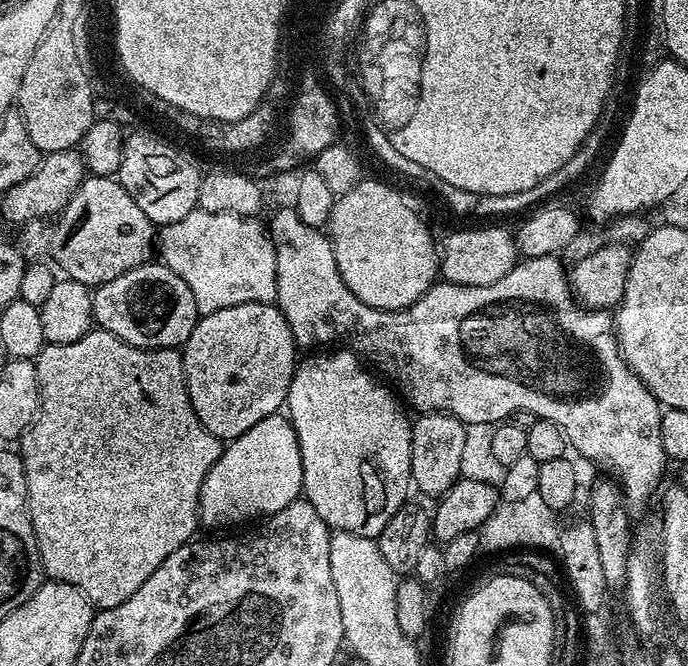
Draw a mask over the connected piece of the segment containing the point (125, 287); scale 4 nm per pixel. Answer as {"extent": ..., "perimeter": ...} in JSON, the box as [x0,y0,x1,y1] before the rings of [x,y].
{"extent":[92,262,198,349],"perimeter":[[[149,262],[138,266],[134,270],[130,270],[126,274],[122,274],[118,278],[114,278],[114,282],[106,282],[105,284],[99,285],[92,293],[92,318],[93,321],[103,331],[114,334],[122,342],[126,342],[130,346],[138,346],[139,348],[175,348],[179,349],[184,343],[190,338],[190,334],[194,330],[196,321],[198,319],[198,313],[194,306],[194,294],[190,294],[190,286],[186,286],[186,282],[182,282],[182,278],[178,278],[178,274],[174,274],[174,270],[170,270],[166,267],[163,262]]]}

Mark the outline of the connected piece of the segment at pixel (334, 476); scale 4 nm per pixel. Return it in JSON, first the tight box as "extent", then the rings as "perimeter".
{"extent":[286,350,412,538],"perimeter":[[[324,350],[319,354],[305,355],[308,357],[305,360],[303,357],[296,365],[296,373],[292,375],[290,390],[288,391],[286,415],[294,426],[296,437],[300,443],[300,453],[302,454],[302,478],[304,479],[302,496],[303,499],[310,502],[310,506],[314,506],[314,510],[318,510],[318,515],[322,517],[322,522],[326,522],[329,529],[377,538],[382,534],[383,527],[386,526],[390,518],[409,499],[408,488],[410,489],[412,484],[412,420],[410,416],[404,413],[405,405],[398,399],[397,393],[383,379],[373,375],[361,357],[351,350],[332,351],[336,350]]]}

